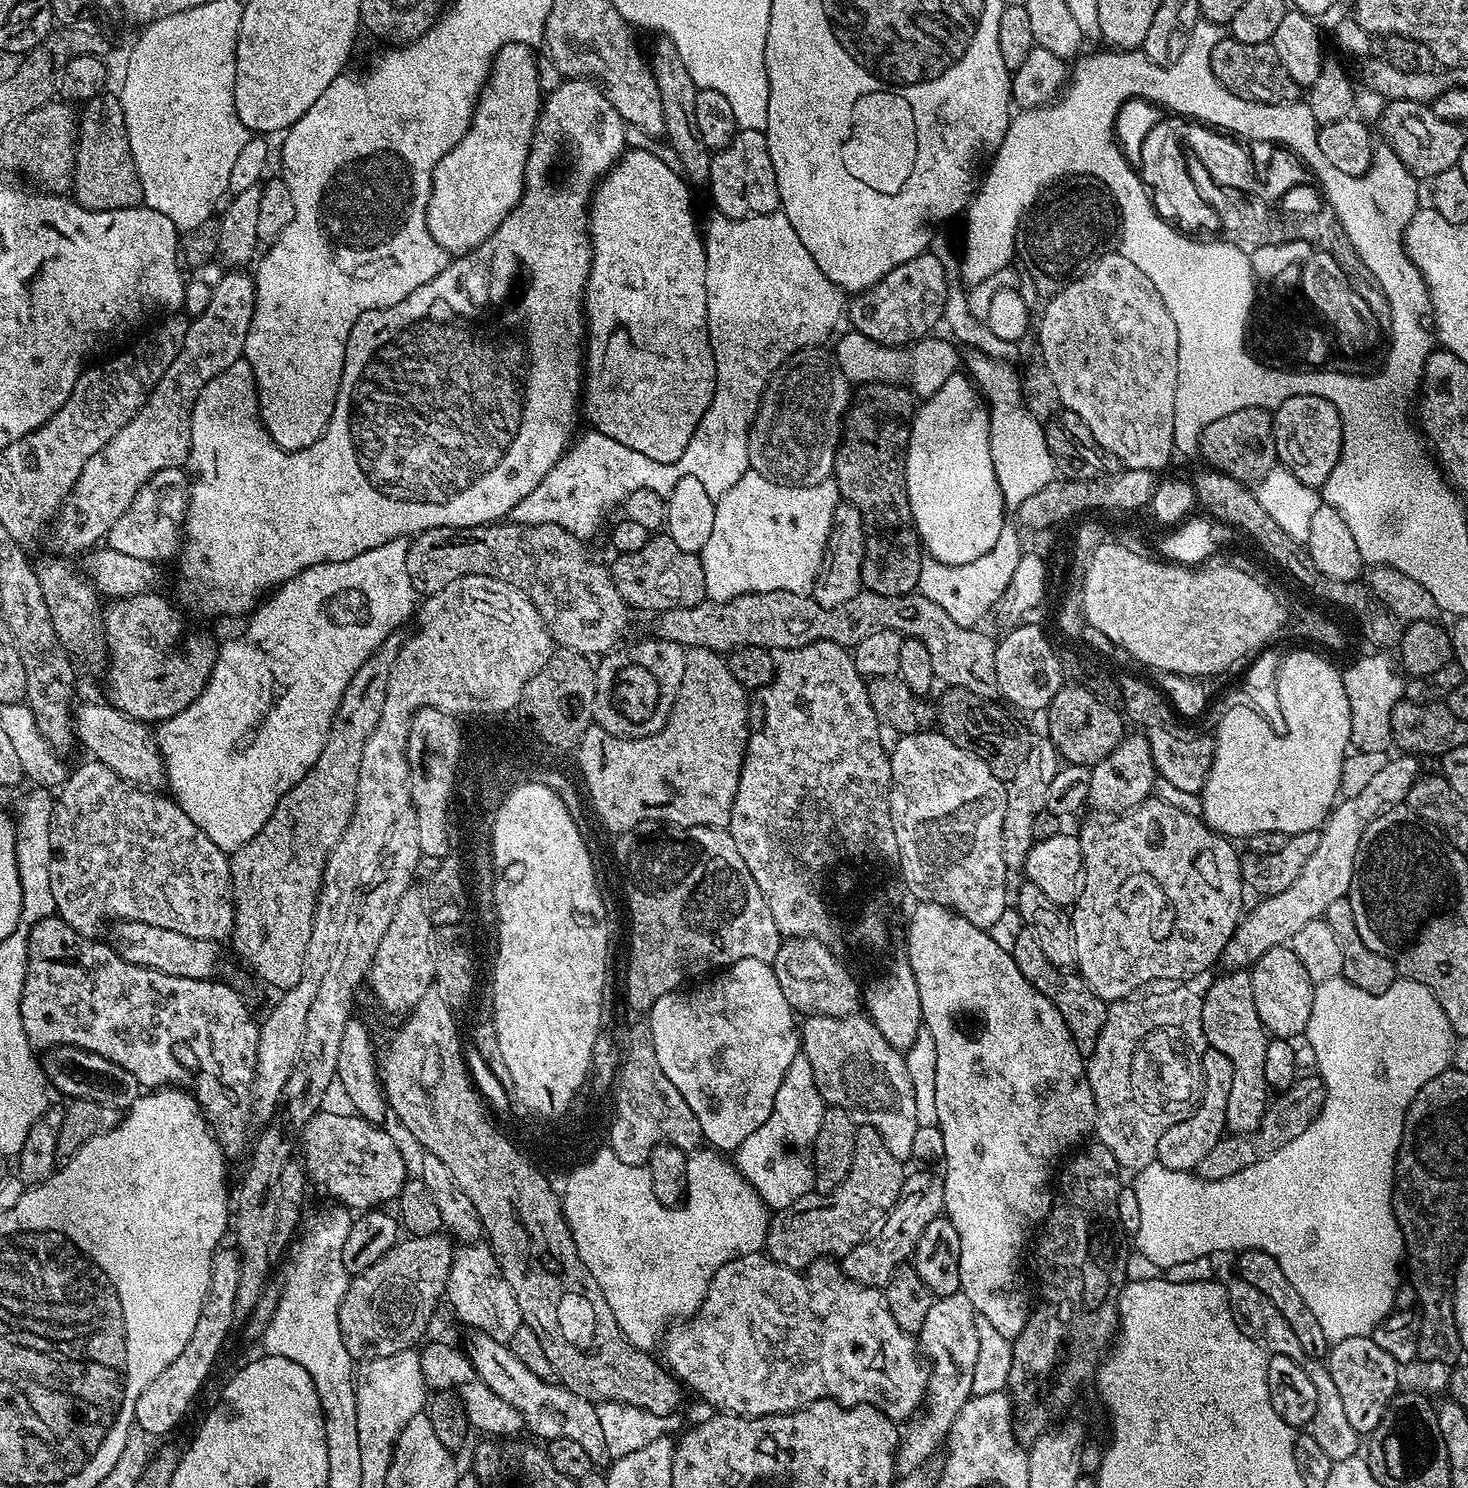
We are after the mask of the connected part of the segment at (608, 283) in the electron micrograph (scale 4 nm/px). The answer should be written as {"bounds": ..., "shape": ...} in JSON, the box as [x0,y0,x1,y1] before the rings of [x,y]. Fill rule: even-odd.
{"bounds":[582,147,716,464],"shape":[[[629,147],[607,176],[592,193],[592,203],[588,213],[588,230],[592,237],[592,269],[588,284],[584,288],[584,315],[586,317],[586,367],[582,377],[582,416],[589,420],[591,431],[614,438],[619,447],[629,453],[637,452],[637,457],[654,464],[673,464],[686,454],[690,438],[702,422],[702,414],[710,406],[716,389],[716,367],[714,354],[708,337],[708,315],[706,314],[706,254],[701,229],[696,229],[696,216],[692,213],[692,196],[685,177],[675,167],[672,168],[660,156],[647,152],[644,148]]]}

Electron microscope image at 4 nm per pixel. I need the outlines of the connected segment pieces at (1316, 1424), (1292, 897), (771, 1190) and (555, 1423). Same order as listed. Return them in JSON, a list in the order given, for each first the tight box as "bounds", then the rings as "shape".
[{"bounds":[1227,1278,1362,1462],"shape":[[[1233,1278],[1227,1281],[1228,1301],[1230,1310],[1234,1314],[1234,1322],[1238,1322],[1238,1330],[1246,1334],[1254,1342],[1258,1342],[1265,1352],[1274,1356],[1285,1356],[1294,1358],[1306,1370],[1306,1375],[1310,1377],[1310,1382],[1314,1382],[1314,1390],[1318,1390],[1318,1410],[1314,1410],[1314,1418],[1310,1425],[1310,1433],[1315,1441],[1319,1443],[1319,1448],[1327,1453],[1327,1457],[1334,1462],[1345,1460],[1351,1456],[1357,1455],[1362,1448],[1362,1436],[1350,1426],[1346,1414],[1342,1407],[1342,1398],[1338,1395],[1338,1389],[1334,1386],[1334,1378],[1330,1378],[1330,1370],[1324,1360],[1310,1360],[1308,1355],[1302,1350],[1298,1337],[1295,1336],[1294,1330],[1290,1330],[1286,1317],[1258,1290],[1258,1286],[1250,1286],[1250,1282]]]},{"bounds":[1219,754,1421,970],"shape":[[[1396,754],[1385,762],[1385,766],[1369,783],[1353,797],[1343,798],[1329,812],[1327,820],[1319,829],[1320,841],[1312,844],[1310,858],[1302,866],[1302,874],[1282,894],[1257,899],[1252,909],[1243,913],[1230,942],[1226,942],[1219,963],[1228,970],[1248,970],[1272,947],[1287,945],[1306,926],[1306,922],[1321,919],[1324,912],[1338,898],[1347,896],[1350,882],[1354,878],[1354,858],[1358,854],[1358,842],[1374,818],[1388,808],[1403,805],[1408,798],[1410,786],[1421,776],[1421,761],[1411,754]]]},{"bounds":[734,1054,825,1210],"shape":[[[803,1054],[790,1062],[790,1070],[786,1070],[786,1078],[782,1078],[782,1086],[778,1086],[778,1094],[774,1094],[774,1110],[742,1146],[734,1153],[734,1163],[738,1171],[758,1190],[765,1204],[772,1210],[783,1210],[798,1202],[814,1188],[812,1170],[812,1144],[818,1134],[818,1126],[822,1126],[825,1102],[822,1094],[818,1094],[818,1086],[814,1086],[814,1070],[810,1070],[810,1062]]]},{"bounds":[466,1331,609,1466],"shape":[[[473,1331],[471,1335],[472,1341],[466,1347],[466,1355],[475,1366],[476,1373],[480,1375],[482,1382],[486,1382],[486,1386],[490,1386],[490,1390],[494,1390],[494,1394],[506,1398],[506,1402],[510,1402],[510,1406],[514,1406],[514,1410],[522,1414],[529,1433],[532,1431],[534,1435],[544,1436],[543,1438],[574,1438],[574,1442],[581,1444],[586,1454],[590,1454],[593,1465],[604,1466],[609,1463],[606,1437],[602,1435],[602,1426],[598,1423],[596,1404],[593,1401],[574,1394],[559,1383],[538,1378],[522,1362],[518,1362],[518,1358],[514,1358],[507,1344],[477,1331]]]}]

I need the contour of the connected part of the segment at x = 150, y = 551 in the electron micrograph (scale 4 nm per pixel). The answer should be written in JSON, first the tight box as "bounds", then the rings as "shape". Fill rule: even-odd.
{"bounds":[106,467,190,562],"shape":[[[183,467],[158,470],[154,478],[150,478],[134,494],[134,502],[114,522],[106,537],[107,547],[113,548],[121,554],[146,560],[165,562],[177,555],[182,547],[182,533],[184,518],[188,514],[188,490],[190,476]]]}

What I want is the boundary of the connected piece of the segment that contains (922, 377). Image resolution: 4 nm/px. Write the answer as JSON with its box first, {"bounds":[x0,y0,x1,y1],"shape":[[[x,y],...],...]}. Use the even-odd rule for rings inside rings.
{"bounds":[833,330,960,398],"shape":[[[848,330],[836,344],[833,359],[851,385],[869,383],[899,383],[911,388],[917,397],[927,398],[941,388],[947,378],[957,373],[960,354],[951,341],[927,336],[913,345],[902,348],[886,347],[855,330]]]}

